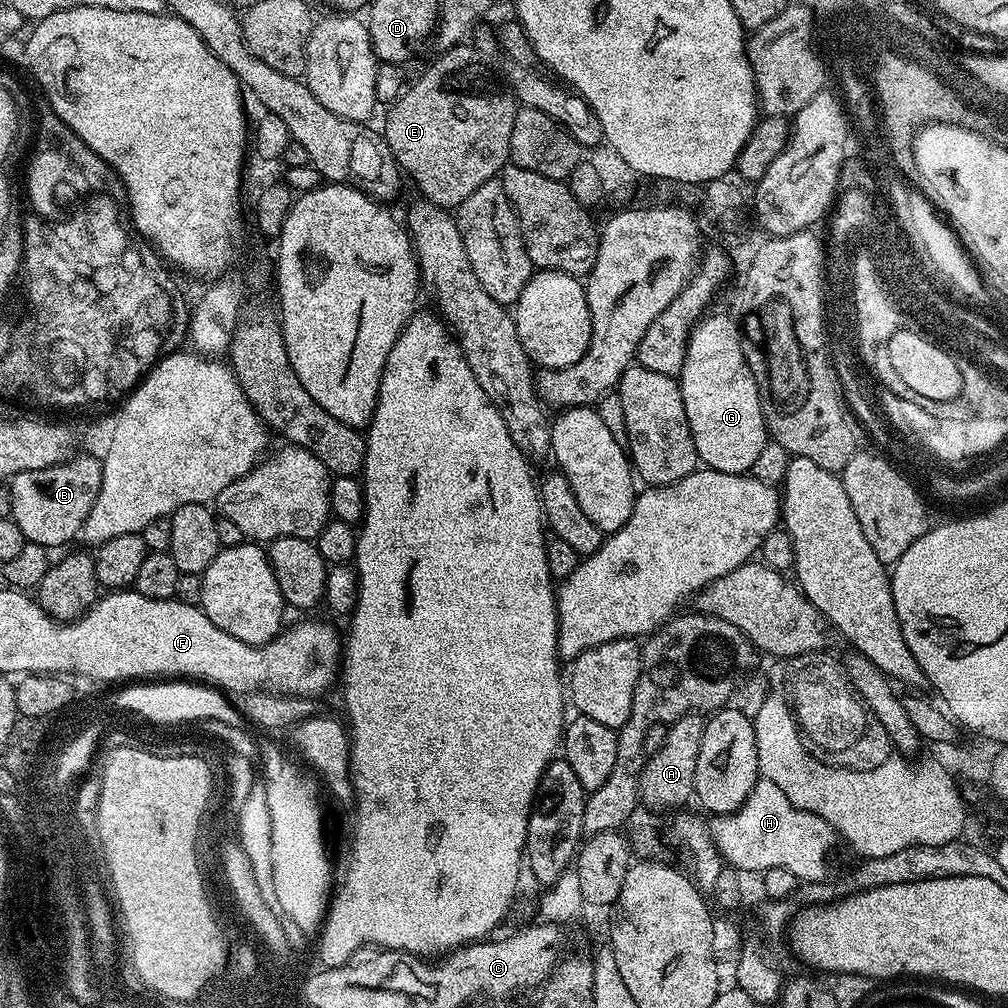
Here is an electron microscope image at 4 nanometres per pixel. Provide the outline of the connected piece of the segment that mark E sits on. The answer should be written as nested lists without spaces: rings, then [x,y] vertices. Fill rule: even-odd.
[[[467,43],[457,44],[447,49],[448,61],[439,68],[432,64],[416,81],[409,83],[401,92],[397,100],[393,100],[387,109],[388,117],[384,120],[382,135],[384,141],[390,146],[392,156],[399,167],[406,173],[407,179],[416,183],[416,188],[421,197],[436,204],[440,208],[455,210],[460,207],[482,182],[490,182],[497,179],[505,164],[510,160],[510,130],[514,130],[514,118],[518,102],[510,102],[510,98],[486,98],[486,96],[460,96],[454,92],[448,92],[444,88],[444,80],[449,86],[454,82],[448,82],[448,76],[462,68],[464,62],[472,60],[472,55],[477,51],[475,47]]]

